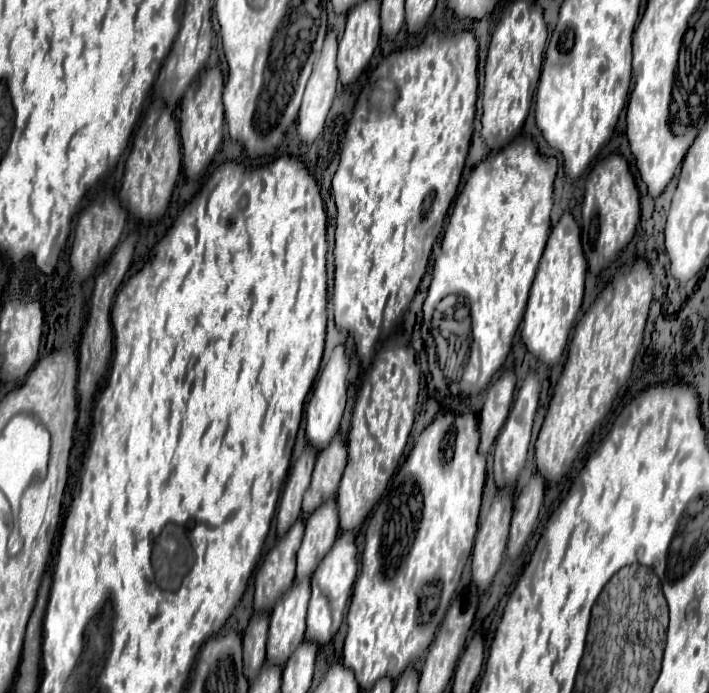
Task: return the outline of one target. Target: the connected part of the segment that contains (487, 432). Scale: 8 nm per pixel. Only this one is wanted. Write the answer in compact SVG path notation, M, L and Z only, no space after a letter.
M505 371L491 387L487 389L487 399L481 411L479 419L479 431L481 431L481 445L479 451L487 455L491 447L495 445L495 439L507 419L507 413L513 403L513 391L515 391L515 375L513 371Z

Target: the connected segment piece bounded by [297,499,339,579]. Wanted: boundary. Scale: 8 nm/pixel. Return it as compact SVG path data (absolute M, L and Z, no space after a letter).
M329 499L305 521L305 535L297 557L297 579L305 579L315 573L319 561L331 551L337 535L337 505L333 499Z

